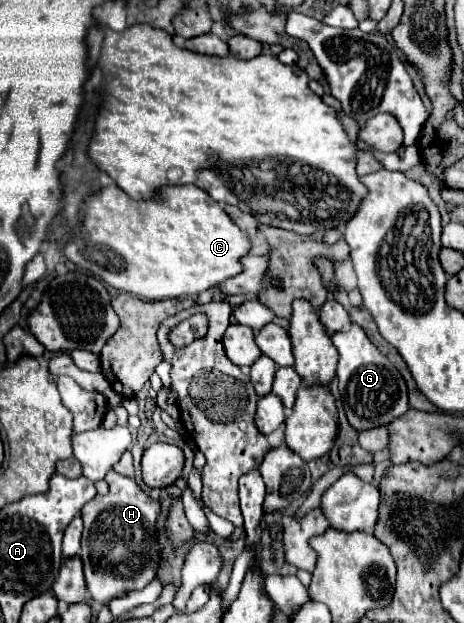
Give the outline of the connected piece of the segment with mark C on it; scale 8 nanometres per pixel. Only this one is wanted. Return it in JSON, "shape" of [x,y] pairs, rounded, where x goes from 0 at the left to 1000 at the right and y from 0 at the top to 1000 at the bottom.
{"shape":[[[414,295],[353,302],[353,324],[293,324],[263,302],[228,299],[220,302],[220,308],[194,315],[185,327],[190,334],[181,363],[172,363],[172,379],[142,392],[138,408],[147,411],[147,417],[194,433],[241,462],[293,472],[310,482],[358,482],[435,472],[448,462],[470,459],[487,446],[513,443],[522,437],[517,417],[543,401],[534,376],[526,376],[500,356],[478,327],[470,327],[440,305]]]}

